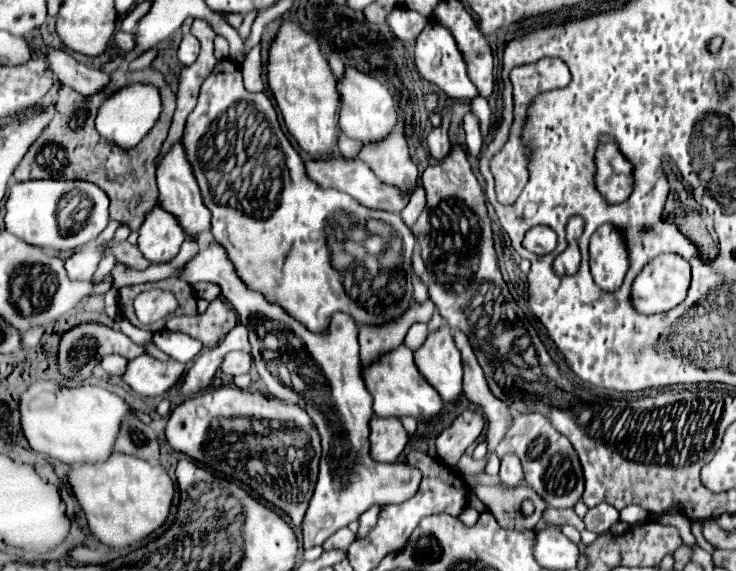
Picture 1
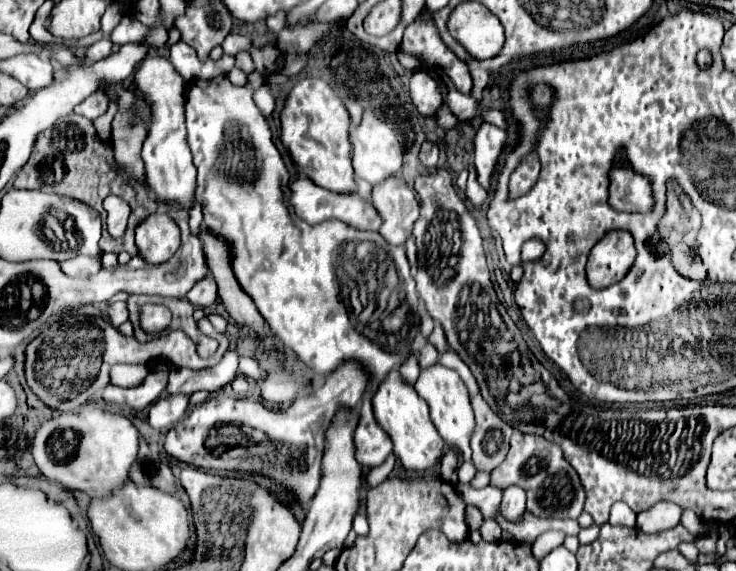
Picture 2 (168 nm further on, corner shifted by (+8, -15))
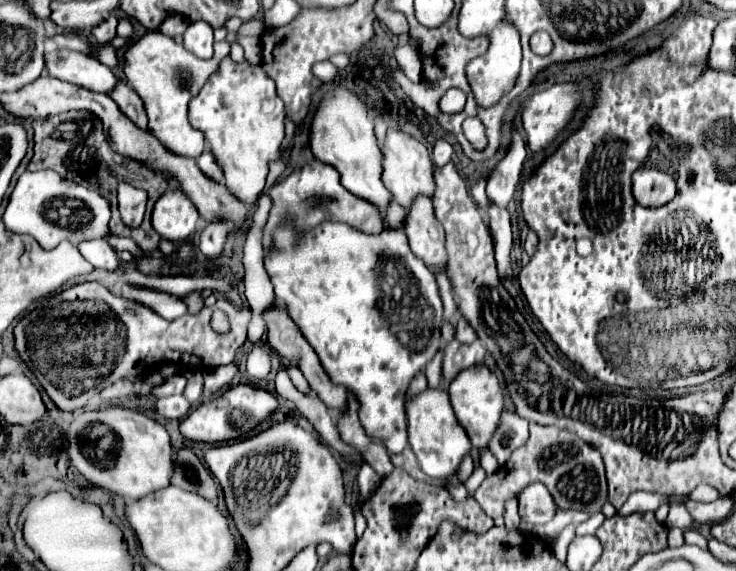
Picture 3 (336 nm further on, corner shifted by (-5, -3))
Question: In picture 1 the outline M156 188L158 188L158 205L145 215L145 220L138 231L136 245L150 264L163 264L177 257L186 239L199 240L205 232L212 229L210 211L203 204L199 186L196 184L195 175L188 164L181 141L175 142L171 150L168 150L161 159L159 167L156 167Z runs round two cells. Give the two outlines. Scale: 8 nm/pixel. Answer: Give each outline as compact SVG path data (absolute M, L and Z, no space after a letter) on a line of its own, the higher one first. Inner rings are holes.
M181 141L175 142L171 150L163 156L159 167L156 167L156 188L158 188L158 207L175 216L186 239L199 240L205 232L212 229L209 209L203 204L203 199L196 184L195 175L188 164Z
M155 205L139 228L137 246L150 264L171 262L186 241L175 216Z

